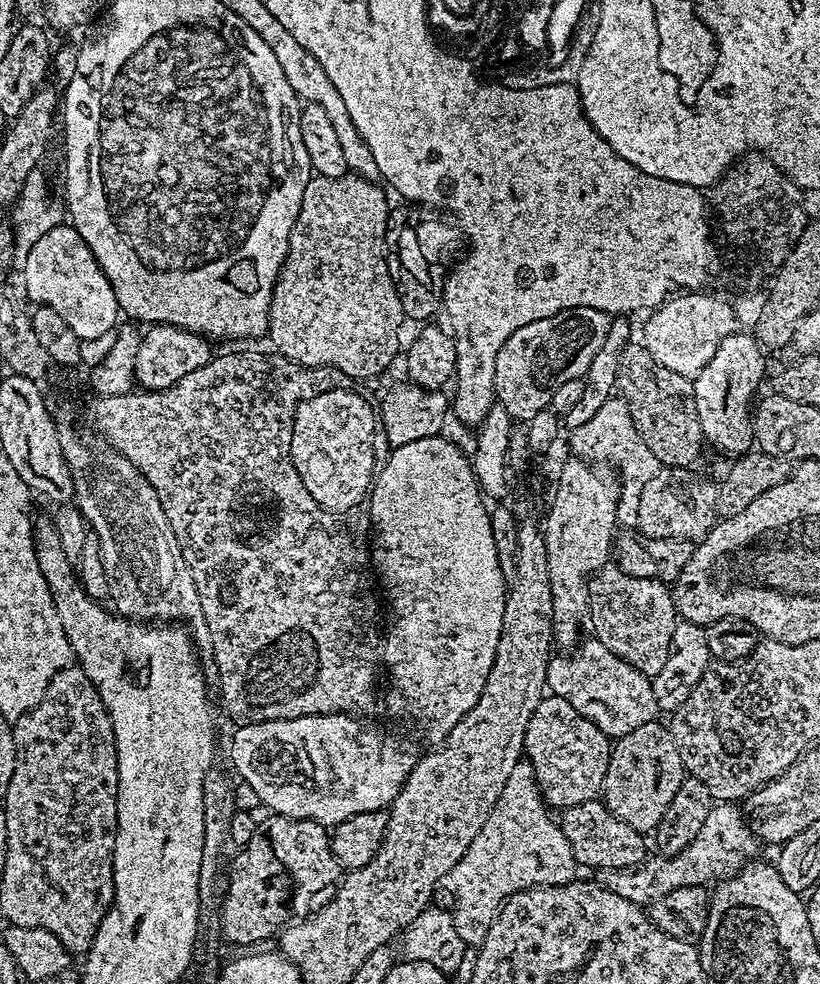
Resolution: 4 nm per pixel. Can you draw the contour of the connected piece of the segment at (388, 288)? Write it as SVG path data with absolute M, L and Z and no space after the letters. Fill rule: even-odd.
M349 174L342 178L326 178L325 176L313 175L311 182L308 183L306 190L302 194L302 206L298 210L298 218L294 222L294 230L287 240L288 253L284 259L284 267L281 268L280 276L276 279L276 285L272 291L266 336L268 335L272 339L274 346L272 348L279 355L308 368L323 370L337 368L342 375L353 376L356 380L368 380L371 376L383 377L387 367L390 366L391 360L401 355L400 327L406 324L406 317L402 310L402 302L396 289L396 283L392 281L392 272L388 268L388 257L384 246L384 235L390 223L387 195L389 196L389 193L377 181L367 180L365 176Z

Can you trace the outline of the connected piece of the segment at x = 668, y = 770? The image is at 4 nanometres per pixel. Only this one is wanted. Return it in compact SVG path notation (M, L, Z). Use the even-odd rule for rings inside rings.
M660 722L643 724L615 741L604 779L602 803L622 818L626 826L632 826L641 834L652 834L685 777L684 763L671 731Z

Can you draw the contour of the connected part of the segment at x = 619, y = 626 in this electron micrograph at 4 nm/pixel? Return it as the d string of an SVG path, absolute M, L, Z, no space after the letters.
M634 578L628 580L628 592L620 592L620 596L589 596L588 620L592 626L595 639L606 646L618 658L630 662L634 670L638 670L646 677L653 677L666 666L666 658L670 654L670 642L678 623L676 604L672 600L672 588L665 581L650 578Z

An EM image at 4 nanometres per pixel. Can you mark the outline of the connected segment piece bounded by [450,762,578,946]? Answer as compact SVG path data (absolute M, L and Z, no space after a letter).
M521 762L510 770L510 778L506 786L502 786L502 794L498 794L498 802L494 802L494 810L490 818L478 830L474 842L462 854L462 858L452 867L450 881L456 891L456 908L454 907L455 924L458 934L468 946L479 946L484 943L496 917L509 896L515 892L524 892L533 886L563 886L577 879L578 865L574 858L574 850L570 850L570 842L566 834L554 819L553 813L540 794L540 785L536 783L536 775L531 764Z

